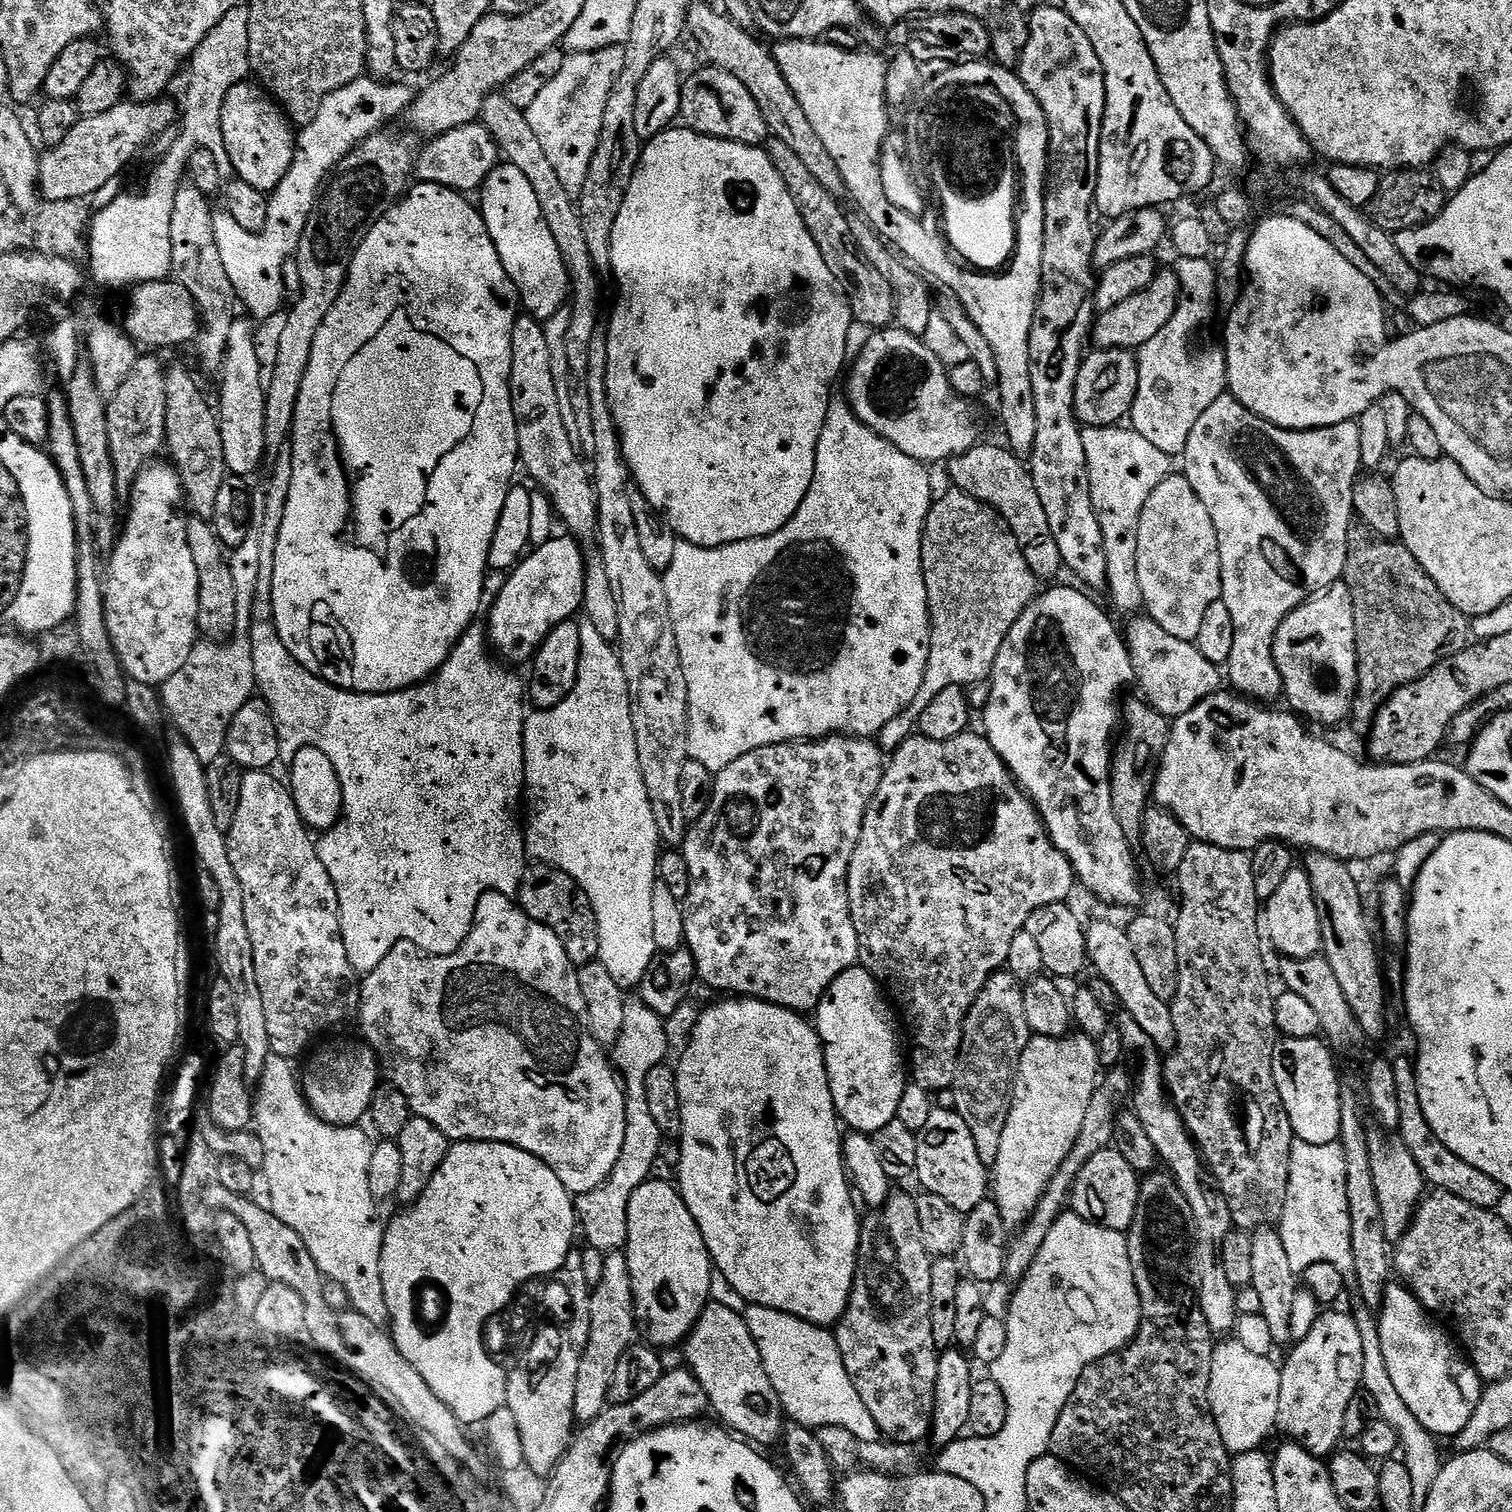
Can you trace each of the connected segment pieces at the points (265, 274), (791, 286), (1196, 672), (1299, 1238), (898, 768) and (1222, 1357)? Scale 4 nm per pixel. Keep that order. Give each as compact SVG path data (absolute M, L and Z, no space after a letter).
M365 74L360 79L350 82L346 86L342 86L342 90L334 90L334 94L326 94L326 98L322 102L322 106L318 106L318 118L314 118L314 122L310 122L310 126L299 129L296 136L296 153L292 159L292 165L290 170L286 170L286 178L282 178L282 182L270 193L268 196L268 217L266 218L266 226L260 232L242 232L237 229L234 218L228 213L227 210L213 211L212 221L214 222L214 242L218 246L218 254L222 256L222 266L226 266L226 278L230 278L230 286L234 286L236 291L237 301L241 305L244 304L248 307L247 313L254 317L257 321L268 320L271 316L276 316L280 312L280 307L284 304L284 267L289 267L290 261L296 255L296 248L300 245L300 239L302 238L302 230L306 230L306 222L310 218L312 208L316 205L316 197L320 195L321 188L324 187L329 175L335 168L344 161L351 152L356 151L356 147L360 145L363 140L370 138L374 133L381 131L385 126L391 122L395 116L403 117L407 113L408 108L412 105L414 99L414 92L411 92L404 84L392 84L396 82L381 82L379 79L373 78L371 75Z
M673 126L662 134L643 145L640 161L634 170L634 178L630 178L630 186L626 190L626 198L622 198L622 210L618 210L618 222L614 222L612 235L612 267L611 275L616 275L616 284L620 287L620 296L624 299L624 308L616 312L612 320L612 329L606 333L608 341L608 405L612 407L612 417L620 432L620 445L624 451L624 462L628 466L635 487L646 494L646 498L656 508L657 512L674 529L677 537L685 544L697 544L700 548L720 548L723 544L733 544L743 540L753 540L774 534L794 518L798 506L806 498L810 490L810 482L816 469L816 451L818 438L822 434L822 426L826 422L826 414L830 402L834 398L832 383L845 371L844 359L850 356L848 350L848 335L853 324L852 307L842 290L842 286L830 274L830 266L826 266L818 246L814 246L814 238L810 238L810 230L806 230L806 222L802 222L802 214L798 214L798 206L794 206L794 198L790 198L790 190L786 190L786 182L782 182L782 174L774 170L774 162L770 162L767 151L763 147L751 144L739 144L729 140L719 140L713 136L703 136L693 132L687 126Z
M1147 614L1129 620L1132 621L1128 624L1128 632L1126 628L1126 643L1132 656L1134 680L1137 685L1140 683L1143 699L1153 708L1166 717L1175 718L1194 710L1208 696L1216 695L1222 684L1221 669L1202 658L1195 643L1166 634L1166 630Z
M1293 1139L1290 1150L1290 1178L1286 1186L1284 1212L1278 1231L1297 1274L1318 1262L1330 1262L1346 1274L1355 1273L1352 1245L1350 1198L1346 1186L1346 1154L1339 1143L1310 1146L1310 1142Z
M969 730L969 731L967 731L967 732L963 732L963 733L962 733L962 735L961 735L961 736L959 736L959 737L958 737L958 738L950 738L950 739L949 739L949 740L931 740L931 739L930 739L930 738L926 738L926 737L925 737L925 736L922 736L922 735L919 735L919 734L913 734L913 736L912 736L912 737L910 737L910 738L909 738L909 740L904 740L904 741L902 741L902 742L901 742L901 744L900 744L900 745L898 745L898 746L897 746L897 748L896 748L896 753L894 753L894 754L893 754L893 756L890 756L890 759L889 759L889 760L888 760L888 761L887 761L887 764L886 764L886 767L885 767L885 769L884 769L884 781L882 781L882 782L881 782L881 784L880 784L880 788L879 788L879 790L877 790L877 792L876 792L876 794L875 794L875 796L873 796L873 798L872 798L872 802L871 802L871 804L869 804L869 805L868 805L868 810L867 810L867 812L866 812L866 818L865 818L865 819L864 819L864 825L863 825L863 826L862 826L862 838L858 838L858 846L857 846L857 847L856 847L856 849L855 849L855 850L854 850L854 858L853 858L853 859L852 859L852 861L851 861L851 862L850 862L850 870L849 870L849 871L848 871L848 897L849 897L849 898L850 898L850 914L851 914L851 915L852 915L852 917L853 917L853 918L854 918L854 926L855 926L855 927L856 927L856 929L857 929L857 930L858 930L858 938L859 938L859 939L860 939L860 958L859 958L859 963L860 963L860 964L861 964L861 965L862 965L862 967L864 967L864 969L865 969L865 970L866 970L866 971L867 971L867 972L868 972L868 973L870 973L870 975L872 975L872 977L873 977L873 978L874 978L874 979L875 979L875 980L877 980L877 981L878 981L878 982L879 982L879 984L881 984L881 986L883 986L883 987L884 987L884 988L885 988L885 989L887 989L887 991L888 991L888 992L889 992L889 993L891 993L891 995L892 995L892 992L893 992L893 994L894 994L894 995L896 995L896 1004L897 1004L897 1005L896 1005L896 1004L895 1004L895 1007L896 1007L896 1008L897 1008L897 1009L898 1009L898 1012L899 1012L899 1008L898 1008L898 1007L900 1007L900 1012L901 1012L901 1014L902 1014L902 1015L904 1015L904 1020L905 1020L905 1022L906 1022L906 1023L908 1023L908 1032L909 1032L909 1034L910 1034L910 1035L912 1035L912 1060L911 1060L911 1056L910 1056L910 1076L911 1076L911 1079L912 1079L912 1080L913 1080L913 1081L914 1081L914 1082L915 1082L915 1084L917 1084L917 1085L918 1085L918 1086L922 1086L922 1087L923 1087L923 1088L927 1088L927 1089L929 1089L929 1090L937 1090L937 1089L936 1089L936 1088L944 1088L944 1090L948 1090L948 1089L951 1089L951 1086L952 1086L952 1084L953 1084L953 1082L954 1082L954 1081L955 1081L955 1080L956 1080L956 1073L957 1073L957 1072L959 1072L959 1070L960 1070L960 1046L961 1046L961 1044L963 1044L963 1042L964 1042L964 1020L965 1020L965 1018L967 1018L967 1017L968 1017L968 1011L970 1011L970 1009L972 1009L972 1007L973 1007L973 1006L974 1006L974 1004L975 1004L975 1002L976 1002L976 999L977 999L977 998L978 998L978 994L979 994L979 993L980 993L980 991L981 991L981 990L982 990L982 989L984 989L984 987L985 987L985 986L986 986L986 982L987 982L987 981L988 981L988 979L989 979L989 978L991 978L991 976L992 976L992 974L993 974L993 973L994 973L994 972L999 972L999 971L1001 971L1001 969L1003 969L1003 968L1004 968L1004 967L1005 967L1005 965L1007 965L1007 962L1008 962L1008 959L1009 959L1009 958L1010 958L1010 944L1011 944L1011 943L1012 943L1012 942L1014 942L1014 938L1015 938L1015 937L1016 937L1016 935L1017 935L1017 934L1018 934L1018 933L1020 933L1020 932L1022 932L1022 931L1025 931L1025 929L1027 929L1027 927L1028 927L1028 919L1029 919L1029 918L1030 918L1030 914L1031 914L1031 913L1032 913L1032 912L1037 912L1037 910L1038 910L1038 909L1040 909L1040 908L1041 908L1041 907L1042 907L1042 906L1050 906L1050 905L1051 905L1051 904L1058 904L1058 903L1061 903L1061 902L1064 902L1064 901L1067 901L1067 900L1068 900L1068 899L1069 899L1069 898L1068 898L1068 897L1067 897L1067 896L1068 896L1068 895L1070 895L1070 894L1071 894L1071 892L1072 892L1072 887L1074 887L1074 886L1075 886L1075 887L1077 887L1077 884L1078 884L1078 881L1077 881L1077 879L1076 879L1076 872L1075 872L1075 870L1073 870L1073 869L1072 869L1072 863L1071 863L1071 862L1070 862L1070 861L1069 861L1069 860L1068 860L1068 859L1067 859L1067 858L1066 858L1066 854L1062 854L1062 850L1058 850L1058 849L1057 849L1057 848L1056 848L1056 847L1055 847L1055 846L1054 846L1054 842L1053 842L1053 841L1052 841L1052 839L1050 839L1050 838L1049 838L1049 836L1048 836L1048 828L1047 828L1047 827L1046 827L1046 825L1045 825L1045 824L1044 824L1044 819L1042 819L1042 817L1041 817L1041 816L1040 816L1040 814L1039 814L1039 812L1037 812L1037 811L1036 811L1036 806L1035 806L1035 804L1033 804L1033 803L1032 803L1032 801L1031 801L1031 800L1029 800L1029 798L1028 798L1028 793L1027 793L1027 792L1025 792L1025 791L1024 791L1024 789L1023 789L1023 788L1021 788L1021 787L1020 787L1020 785L1019 785L1019 784L1017 784L1017 783L1016 783L1016 778L1015 778L1015 776L1013 776L1013 775L1012 775L1012 773L1011 773L1011 772L1009 772L1009 771L1008 771L1008 768L1007 768L1007 767L1006 767L1006 765L1005 765L1005 764L1004 764L1004 759L1002 759L1002 758L1001 758L1001 756L1000 756L1000 755L999 755L999 754L997 754L997 753L996 753L996 751L995 751L995 750L994 750L994 746L990 746L990 742L989 742L989 741L988 741L988 738L987 738L987 736L985 736L985 735L983 735L983 734L977 734L977 736L975 736L975 734L974 734L974 732L975 732L975 731L972 731L972 730Z
M1235 1338L1225 1339L1215 1345L1210 1399L1222 1442L1230 1454L1263 1449L1264 1439L1272 1431L1277 1431L1280 1368L1274 1361L1272 1356L1246 1350L1246 1346Z

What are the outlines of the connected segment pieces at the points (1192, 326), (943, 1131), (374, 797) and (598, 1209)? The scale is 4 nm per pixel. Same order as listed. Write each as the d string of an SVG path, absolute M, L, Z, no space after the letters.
M1179 258L1175 263L1174 271L1180 283L1180 304L1168 325L1158 330L1158 334L1138 350L1138 394L1130 413L1132 431L1142 434L1146 442L1158 446L1158 450L1169 458L1183 457L1194 422L1198 422L1198 418L1202 418L1206 409L1225 395L1228 388L1228 362L1223 351L1196 352L1192 345L1196 331L1218 309L1216 264L1211 259L1202 258Z
M933 1107L930 1122L926 1122L923 1132L918 1136L918 1166L915 1179L920 1180L921 1189L930 1194L938 1194L945 1202L950 1202L954 1210L967 1214L974 1210L983 1200L990 1196L990 1168L982 1162L978 1154L978 1146L974 1146L974 1134L970 1134L970 1126L951 1107Z
M252 531L246 538L246 542L242 542L242 546L231 549L230 559L228 562L230 566L230 574L234 574L234 586L238 590L238 621L246 622L253 616L256 621L248 628L248 640L241 634L236 634L227 642L200 642L193 648L190 658L186 658L186 666L182 666L182 670L178 670L178 674L174 674L168 681L159 689L161 700L164 702L164 711L169 721L173 720L176 723L176 728L179 735L188 743L194 750L194 754L198 754L198 758L203 764L208 765L214 762L214 758L218 758L225 751L224 743L228 737L228 727L234 718L234 714L238 714L238 710L242 710L242 706L246 706L248 701L253 699L256 684L260 687L259 695L262 697L265 704L268 705L274 722L278 726L278 738L280 739L280 751L285 757L290 758L298 750L303 748L317 748L322 750L322 754L326 754L326 758L330 758L330 762L334 762L334 770L338 770L338 778L342 782L342 798L344 799L344 812L340 815L340 820L336 823L330 831L323 833L316 840L316 849L318 850L318 858L322 858L322 866L326 866L326 874L330 874L330 882L334 882L334 890L338 890L338 910L340 911L340 933L342 934L342 942L346 946L346 958L350 958L350 966L354 966L354 970L358 974L367 974L370 970L374 970L374 966L378 966L378 962L382 962L382 958L386 958L386 954L390 954L390 950L398 942L409 940L414 942L414 946L418 946L422 951L427 952L429 956L449 956L454 954L464 944L466 937L472 933L472 926L476 922L476 907L482 898L482 894L491 892L493 890L501 892L503 896L515 897L520 891L520 884L524 880L524 873L526 871L526 849L524 847L524 828L522 827L521 812L522 801L526 796L526 789L524 786L524 721L526 719L526 711L524 712L524 700L526 704L526 684L522 679L519 680L514 673L511 672L511 667L505 666L503 663L495 664L492 661L493 653L490 651L490 640L486 635L486 628L483 623L473 623L472 627L464 631L464 636L454 646L454 650L448 655L444 665L440 667L430 677L424 681L423 684L417 684L415 688L407 688L404 692L387 692L386 694L362 694L361 692L348 692L344 688L336 688L330 682L326 682L321 676L316 676L310 670L306 670L299 662L290 654L290 650L286 650L286 646L282 646L282 638L278 638L278 630L276 623L272 620L272 579L274 578L274 564L269 557L266 557L266 548L264 552L264 540L259 536L259 531Z
M633 998L625 1003L622 1034L618 1034L618 1042L614 1045L614 1064L622 1073L626 1085L626 1142L608 1181L601 1188L579 1193L574 1200L578 1228L582 1236L588 1239L587 1247L596 1248L605 1254L619 1252L627 1245L630 1198L634 1198L638 1186L645 1184L655 1173L652 1171L660 1156L662 1137L658 1122L654 1122L650 1106L646 1103L646 1076L650 1070L654 1070L654 1066L665 1063L668 1032L664 1024L665 1017L654 1014L654 1010L650 1010L643 1000Z

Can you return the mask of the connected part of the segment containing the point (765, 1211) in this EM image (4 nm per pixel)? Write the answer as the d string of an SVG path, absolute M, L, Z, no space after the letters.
M724 998L721 1004L712 1004L696 1020L696 1025L692 1028L692 1041L688 1044L688 1049L684 1052L680 1064L676 1068L678 1078L678 1098L682 1102L682 1134L678 1137L680 1144L680 1180L678 1187L680 1196L686 1202L690 1214L694 1214L694 1222L698 1222L698 1230L702 1230L702 1238L706 1242L708 1252L712 1256L712 1263L715 1271L724 1275L724 1280L744 1299L745 1305L757 1304L766 1306L770 1310L782 1310L786 1314L794 1314L811 1324L821 1326L835 1326L840 1323L844 1316L844 1311L848 1308L848 1303L852 1297L852 1284L856 1281L856 1263L860 1261L860 1229L862 1227L862 1216L856 1213L857 1201L854 1199L853 1189L850 1187L850 1177L844 1166L844 1146L842 1143L841 1121L836 1115L834 1098L830 1094L830 1082L828 1081L828 1071L824 1061L824 1046L820 1042L820 1033L816 1031L811 1023L808 1024L803 1015L799 1012L792 1012L789 1008L783 1008L777 1004L771 1004L765 1000L753 1000L751 998Z

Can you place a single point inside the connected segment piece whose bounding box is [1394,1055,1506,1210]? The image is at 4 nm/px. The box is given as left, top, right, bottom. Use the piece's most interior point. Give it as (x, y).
(1442, 1168)

